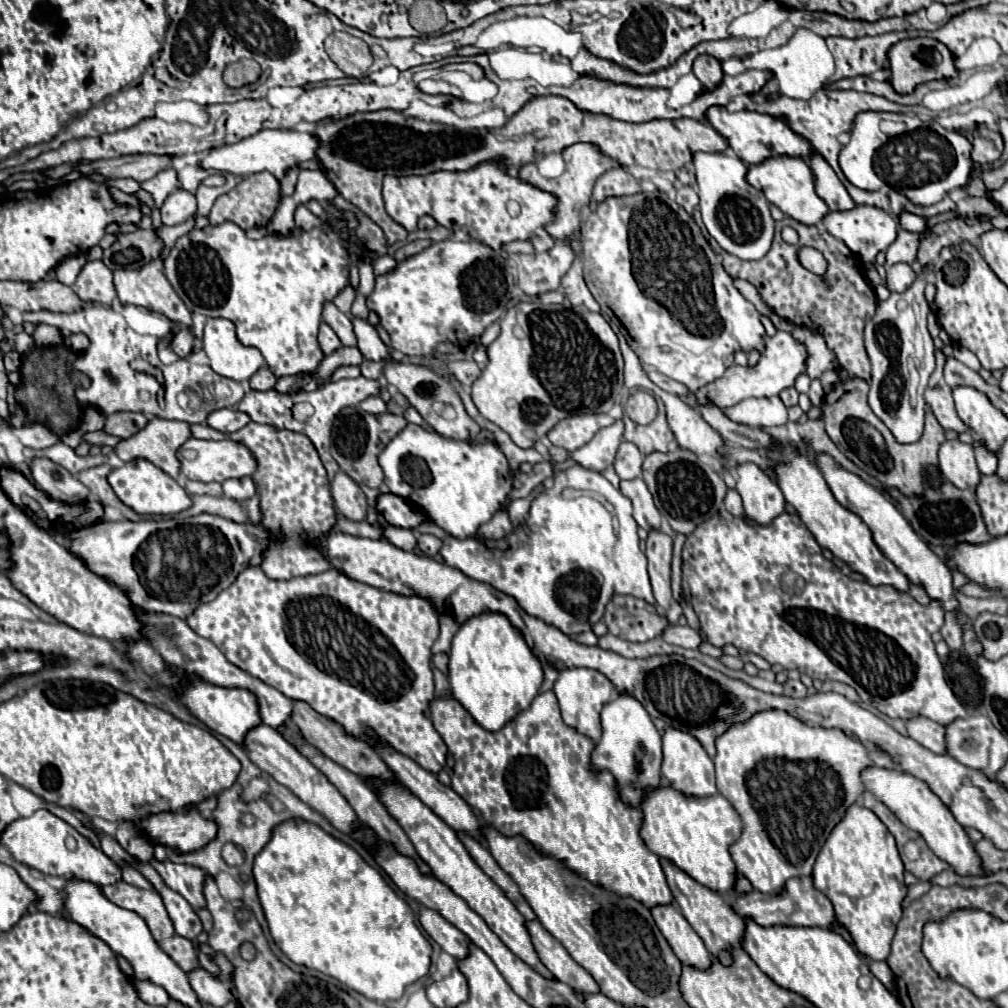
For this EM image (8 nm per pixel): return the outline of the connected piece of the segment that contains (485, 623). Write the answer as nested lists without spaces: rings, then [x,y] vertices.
[[[483,612],[461,624],[449,652],[449,686],[469,714],[489,732],[501,730],[513,716],[527,710],[539,694],[543,666],[527,646],[519,628],[501,612]]]

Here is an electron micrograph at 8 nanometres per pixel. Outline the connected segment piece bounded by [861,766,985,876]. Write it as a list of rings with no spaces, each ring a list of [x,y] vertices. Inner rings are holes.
[[[869,766],[861,772],[861,780],[865,784],[865,790],[869,790],[871,794],[877,796],[877,800],[881,800],[887,808],[891,808],[891,812],[911,830],[919,832],[927,846],[945,862],[949,862],[953,866],[953,870],[957,874],[985,874],[981,868],[981,860],[969,840],[969,836],[965,834],[963,826],[953,818],[953,814],[949,812],[949,808],[939,800],[939,796],[935,792],[931,792],[931,788],[911,776],[909,772],[903,770],[891,770],[891,768],[879,768],[879,766]]]

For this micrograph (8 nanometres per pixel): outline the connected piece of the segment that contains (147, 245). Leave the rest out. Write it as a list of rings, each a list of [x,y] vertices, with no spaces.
[[[137,228],[137,230],[127,232],[127,234],[117,234],[115,244],[105,252],[105,262],[107,262],[107,266],[117,268],[113,256],[115,256],[117,252],[127,250],[127,248],[137,248],[137,250],[141,252],[143,258],[137,260],[137,262],[139,262],[137,266],[143,266],[143,264],[159,258],[159,254],[163,252],[165,244],[163,244],[163,240],[161,240],[161,236],[159,236],[159,230],[155,230],[155,228],[147,228],[147,230]]]

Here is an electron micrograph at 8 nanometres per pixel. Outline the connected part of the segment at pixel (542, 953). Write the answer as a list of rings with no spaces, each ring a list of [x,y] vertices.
[[[537,920],[525,924],[539,960],[557,980],[569,984],[577,992],[599,992],[599,986],[591,978],[591,974],[567,954],[559,940],[555,940]]]

